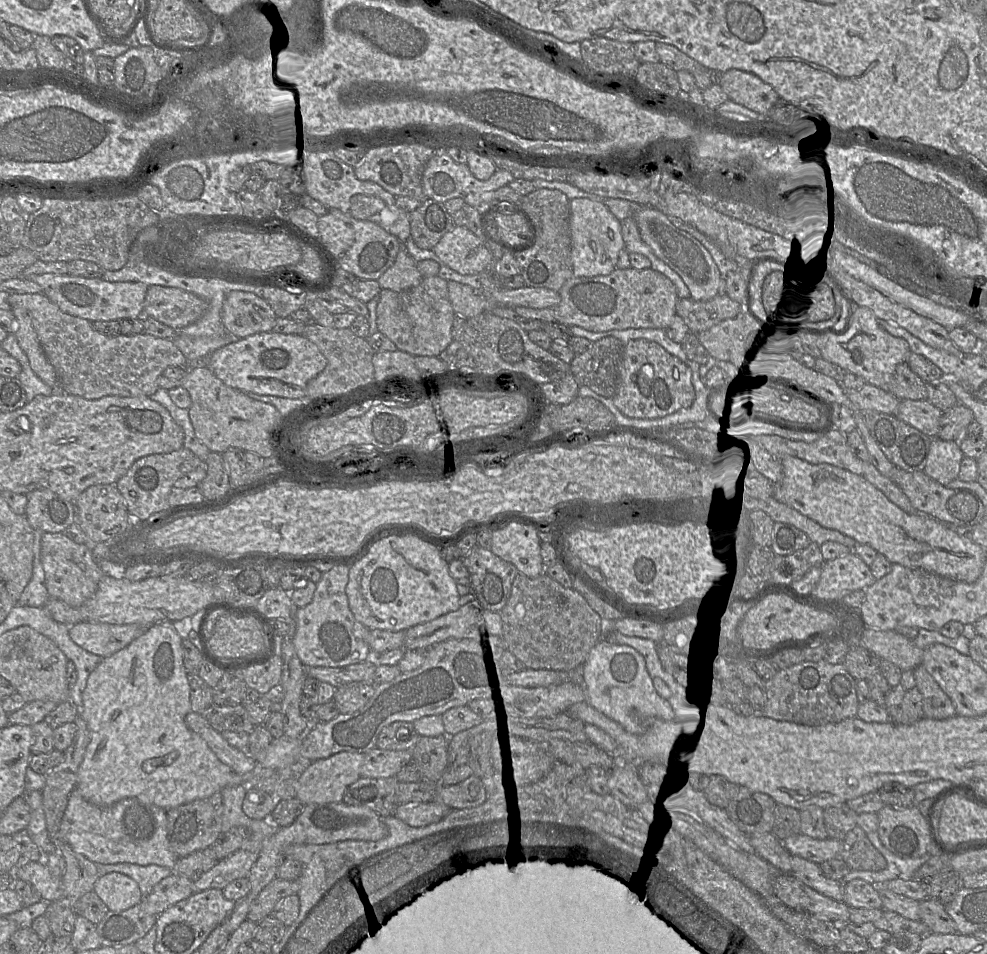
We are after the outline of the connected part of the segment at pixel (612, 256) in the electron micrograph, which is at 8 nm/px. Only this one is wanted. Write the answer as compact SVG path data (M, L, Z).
M574 198L570 204L571 261L574 277L606 276L617 268L621 250L625 248L620 221L601 202Z

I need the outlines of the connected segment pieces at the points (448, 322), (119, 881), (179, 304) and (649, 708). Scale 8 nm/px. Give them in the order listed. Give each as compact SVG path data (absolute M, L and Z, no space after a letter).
M425 276L419 285L406 291L381 289L376 307L376 324L379 332L390 339L398 350L413 356L439 356L453 341L452 325L455 317L447 291L448 281L439 276Z
M112 872L99 876L93 892L105 903L110 911L123 911L142 900L138 884L129 876Z
M160 285L148 286L143 316L153 317L174 330L181 330L198 321L207 309L207 302L193 293Z
M599 640L590 650L587 659L583 663L583 692L586 701L592 707L632 734L644 733L652 720L672 720L674 718L674 710L669 700L661 697L654 687L653 678L646 668L644 657L629 645Z

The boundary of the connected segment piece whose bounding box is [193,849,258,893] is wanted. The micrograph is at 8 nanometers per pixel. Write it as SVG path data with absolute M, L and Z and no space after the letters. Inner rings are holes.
M238 849L220 860L210 870L193 882L193 892L208 889L223 890L230 882L246 877L257 860L258 854Z

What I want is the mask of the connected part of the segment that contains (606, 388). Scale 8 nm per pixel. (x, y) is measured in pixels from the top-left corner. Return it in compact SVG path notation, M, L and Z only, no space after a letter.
M607 336L592 342L583 353L576 354L570 363L570 372L579 387L587 386L603 397L613 398L622 383L623 359L623 342Z

